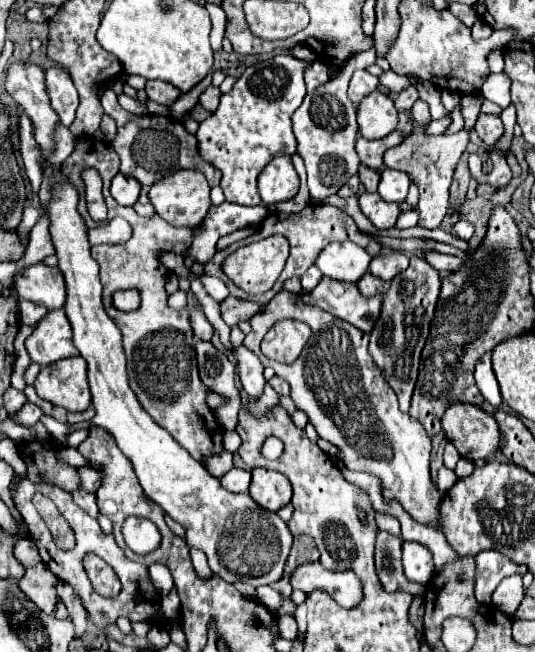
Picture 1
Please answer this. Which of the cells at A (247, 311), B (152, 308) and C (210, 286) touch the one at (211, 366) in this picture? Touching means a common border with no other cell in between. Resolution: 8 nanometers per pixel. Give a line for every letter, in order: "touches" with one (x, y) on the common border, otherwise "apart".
A: apart
B: touches (197, 369)
C: apart

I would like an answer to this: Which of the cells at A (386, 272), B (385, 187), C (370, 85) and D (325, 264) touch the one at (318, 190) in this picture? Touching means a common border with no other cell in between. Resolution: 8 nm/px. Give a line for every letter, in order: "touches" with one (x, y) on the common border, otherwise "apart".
A: apart
B: apart
C: touches (348, 85)
D: apart

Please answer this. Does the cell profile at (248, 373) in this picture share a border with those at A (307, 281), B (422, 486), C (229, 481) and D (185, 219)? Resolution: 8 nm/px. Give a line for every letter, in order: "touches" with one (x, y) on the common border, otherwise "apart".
A: apart
B: touches (255, 353)
C: apart
D: apart

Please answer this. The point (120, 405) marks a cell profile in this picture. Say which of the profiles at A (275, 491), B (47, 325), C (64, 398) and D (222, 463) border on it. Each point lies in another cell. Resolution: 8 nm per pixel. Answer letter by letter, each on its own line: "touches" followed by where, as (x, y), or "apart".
A: touches (259, 504)
B: touches (71, 332)
C: touches (87, 379)
D: touches (210, 473)

